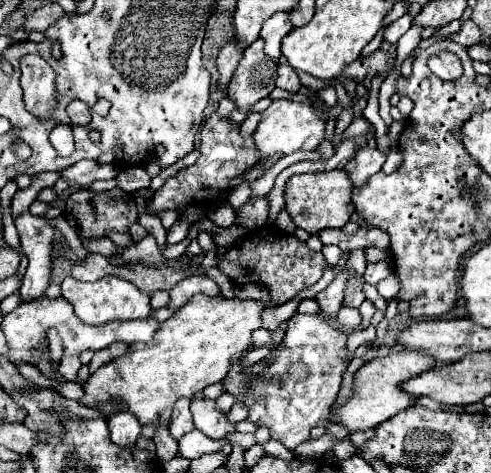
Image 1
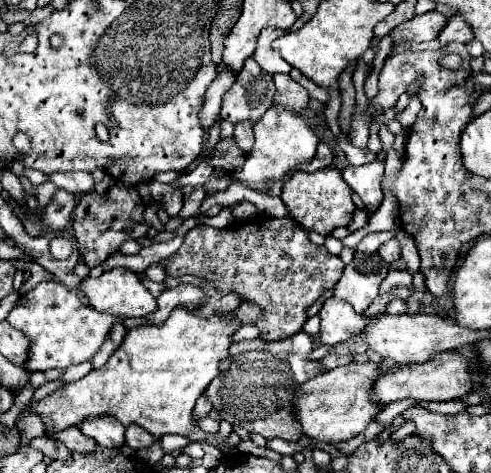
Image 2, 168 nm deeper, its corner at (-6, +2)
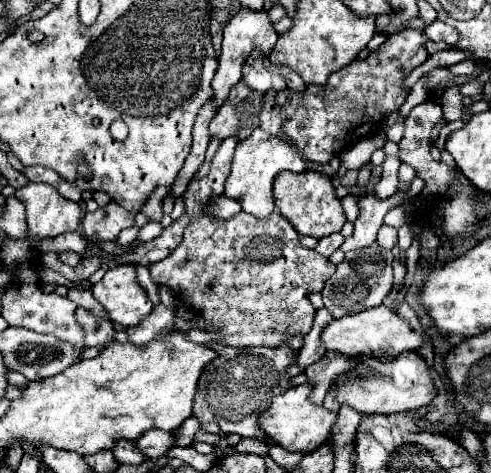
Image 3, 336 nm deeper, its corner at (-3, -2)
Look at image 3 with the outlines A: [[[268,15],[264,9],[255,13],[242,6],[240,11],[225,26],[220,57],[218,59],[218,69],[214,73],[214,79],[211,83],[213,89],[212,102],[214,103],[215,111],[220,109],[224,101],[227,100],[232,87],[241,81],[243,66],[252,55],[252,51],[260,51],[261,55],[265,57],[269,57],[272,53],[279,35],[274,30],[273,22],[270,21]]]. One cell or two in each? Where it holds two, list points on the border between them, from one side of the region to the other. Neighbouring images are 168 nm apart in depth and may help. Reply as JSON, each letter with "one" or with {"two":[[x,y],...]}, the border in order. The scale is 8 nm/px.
{"A":"one"}

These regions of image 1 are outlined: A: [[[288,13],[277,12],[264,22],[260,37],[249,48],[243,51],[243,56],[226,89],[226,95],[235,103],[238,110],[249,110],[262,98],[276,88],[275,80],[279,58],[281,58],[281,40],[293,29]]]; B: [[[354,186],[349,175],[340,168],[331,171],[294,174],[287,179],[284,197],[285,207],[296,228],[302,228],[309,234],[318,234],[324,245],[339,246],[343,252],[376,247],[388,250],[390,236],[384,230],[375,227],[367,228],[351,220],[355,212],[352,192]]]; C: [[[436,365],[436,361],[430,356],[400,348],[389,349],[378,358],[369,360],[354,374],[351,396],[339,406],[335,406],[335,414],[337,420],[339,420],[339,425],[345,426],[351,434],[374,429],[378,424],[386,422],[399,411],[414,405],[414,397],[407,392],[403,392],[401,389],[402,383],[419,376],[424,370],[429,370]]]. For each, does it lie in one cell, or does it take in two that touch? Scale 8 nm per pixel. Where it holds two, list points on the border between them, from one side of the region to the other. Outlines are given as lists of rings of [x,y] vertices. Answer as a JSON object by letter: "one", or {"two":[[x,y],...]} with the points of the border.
{"A":{"two":[[261,37],[263,42],[262,51],[277,63]]},"B":{"two":[[350,220],[340,227],[323,229],[317,233]]},"C":"one"}

